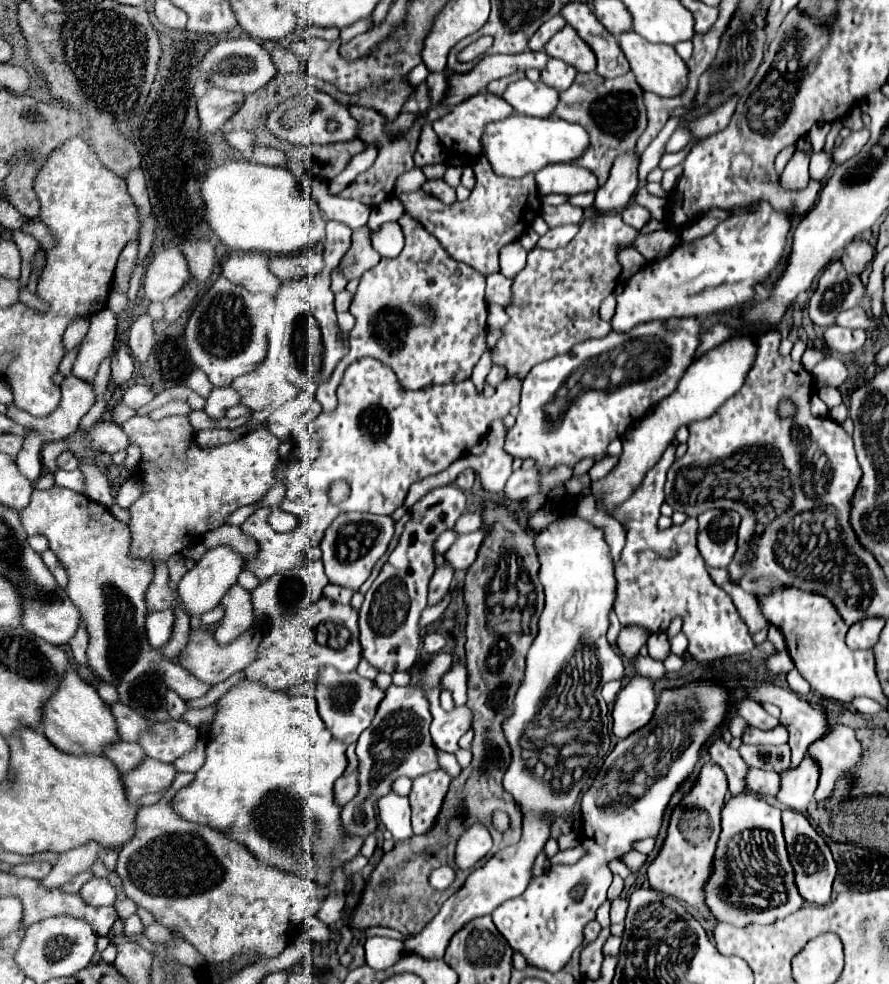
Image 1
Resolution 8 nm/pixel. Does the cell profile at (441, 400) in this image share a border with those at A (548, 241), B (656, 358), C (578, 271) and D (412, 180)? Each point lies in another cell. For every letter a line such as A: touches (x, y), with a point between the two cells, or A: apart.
A: apart
B: touches (520, 392)
C: touches (515, 375)
D: apart

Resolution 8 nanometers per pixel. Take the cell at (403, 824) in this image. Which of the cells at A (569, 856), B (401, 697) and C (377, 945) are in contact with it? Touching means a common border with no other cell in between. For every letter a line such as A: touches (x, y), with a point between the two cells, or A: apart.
A: apart
B: touches (379, 799)
C: apart

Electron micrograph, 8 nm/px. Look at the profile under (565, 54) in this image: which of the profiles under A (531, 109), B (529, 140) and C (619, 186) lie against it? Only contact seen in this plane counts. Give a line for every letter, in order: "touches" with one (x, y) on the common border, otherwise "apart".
A: apart
B: apart
C: apart

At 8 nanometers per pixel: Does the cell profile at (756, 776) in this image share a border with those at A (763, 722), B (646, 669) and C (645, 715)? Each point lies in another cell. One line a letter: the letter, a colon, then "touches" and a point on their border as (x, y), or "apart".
A: apart
B: apart
C: apart

